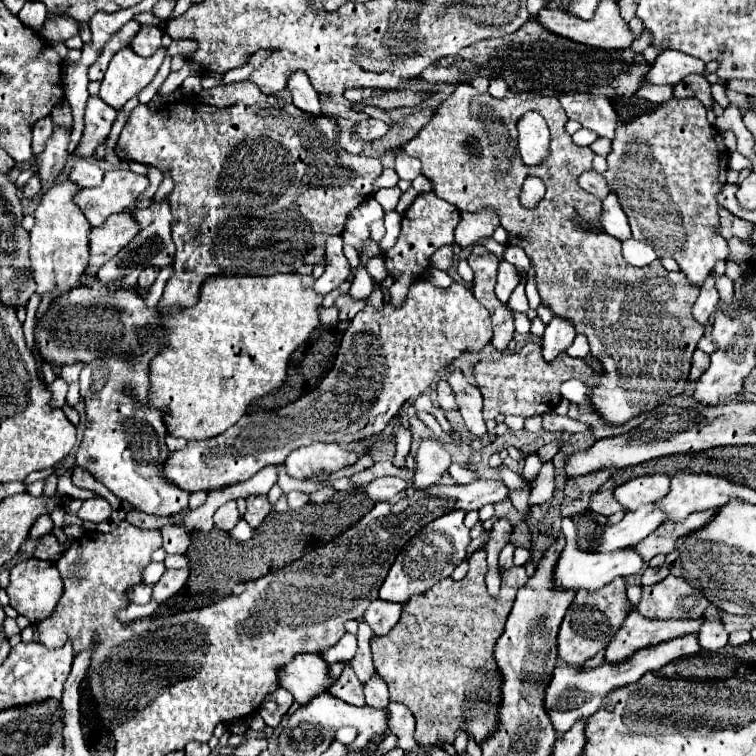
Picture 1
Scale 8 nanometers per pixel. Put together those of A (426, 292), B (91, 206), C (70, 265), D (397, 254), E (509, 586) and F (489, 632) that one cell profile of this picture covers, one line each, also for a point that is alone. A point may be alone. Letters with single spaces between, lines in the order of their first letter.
A
B
C
D
E F

